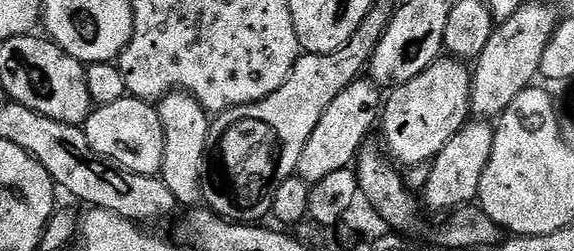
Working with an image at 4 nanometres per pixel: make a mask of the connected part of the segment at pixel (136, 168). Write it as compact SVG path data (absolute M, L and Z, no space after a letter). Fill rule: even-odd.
M124 98L98 105L82 125L89 146L111 163L133 174L159 176L165 158L165 134L158 111L148 101Z

